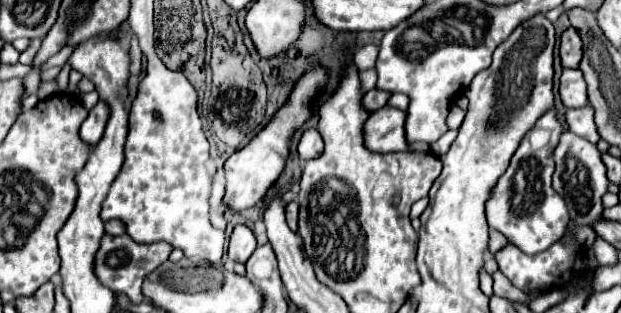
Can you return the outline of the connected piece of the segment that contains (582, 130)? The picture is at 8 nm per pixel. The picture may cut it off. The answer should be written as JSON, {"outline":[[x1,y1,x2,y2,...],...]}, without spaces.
{"outline":[[588,105,588,109,568,109,566,111,568,129,592,143,600,141,600,135,596,135,596,123,594,123,594,109]]}

